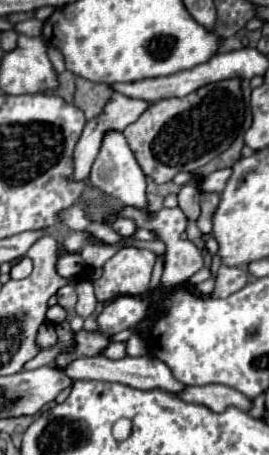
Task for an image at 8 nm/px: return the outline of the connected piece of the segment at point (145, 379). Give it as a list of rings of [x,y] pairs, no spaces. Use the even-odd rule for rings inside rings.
[[[93,356],[93,358],[79,358],[75,362],[71,362],[67,368],[63,368],[67,376],[71,376],[73,380],[105,380],[105,382],[121,382],[139,390],[153,390],[153,388],[161,388],[167,392],[181,392],[185,388],[185,384],[179,384],[171,370],[167,368],[167,364],[163,364],[159,358],[155,356],[139,356],[139,358],[131,358],[125,356],[121,360],[109,360],[105,356]]]

